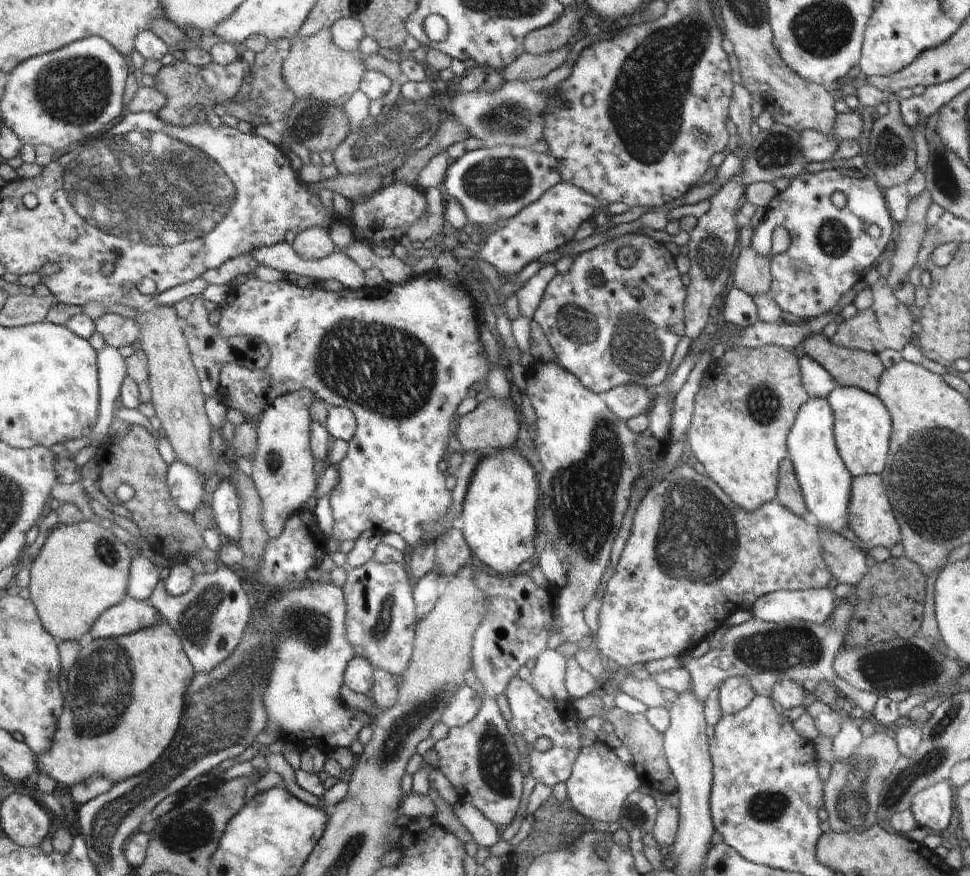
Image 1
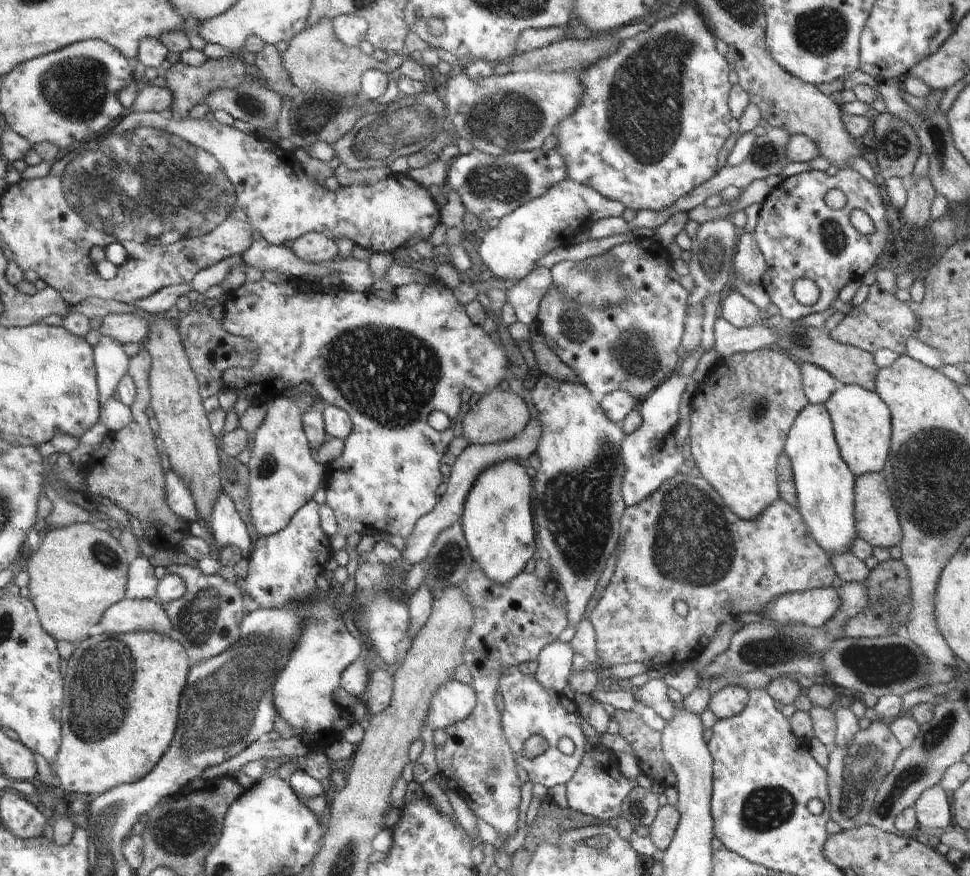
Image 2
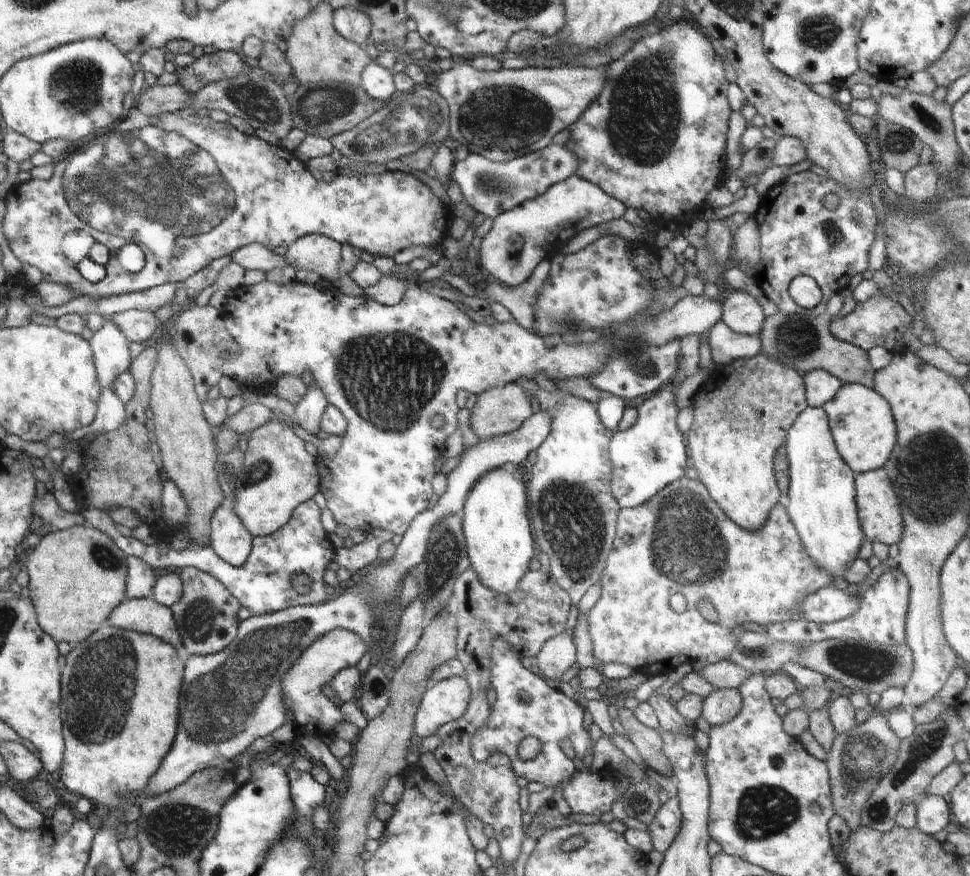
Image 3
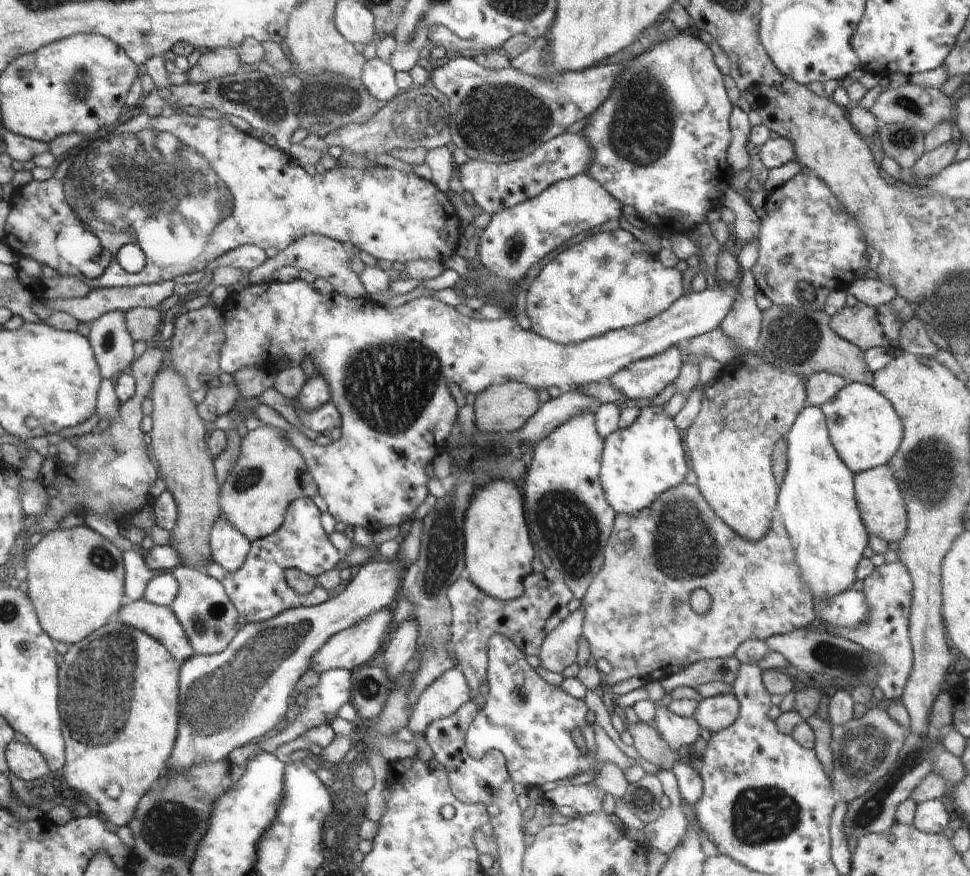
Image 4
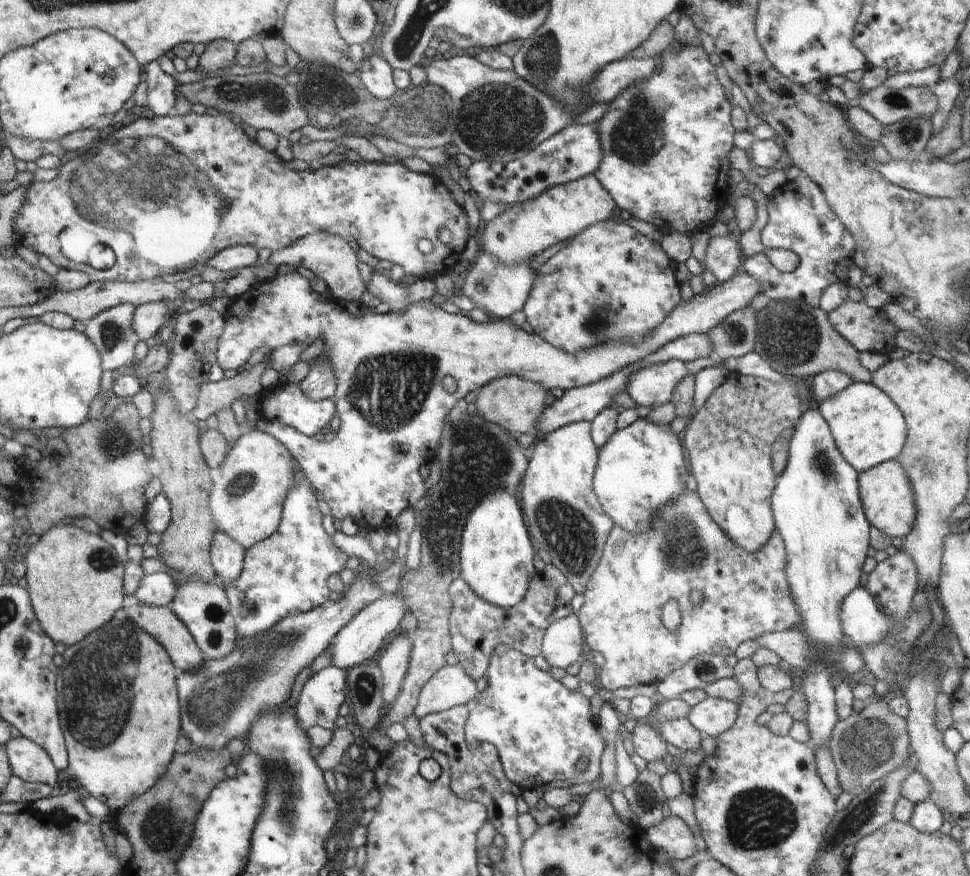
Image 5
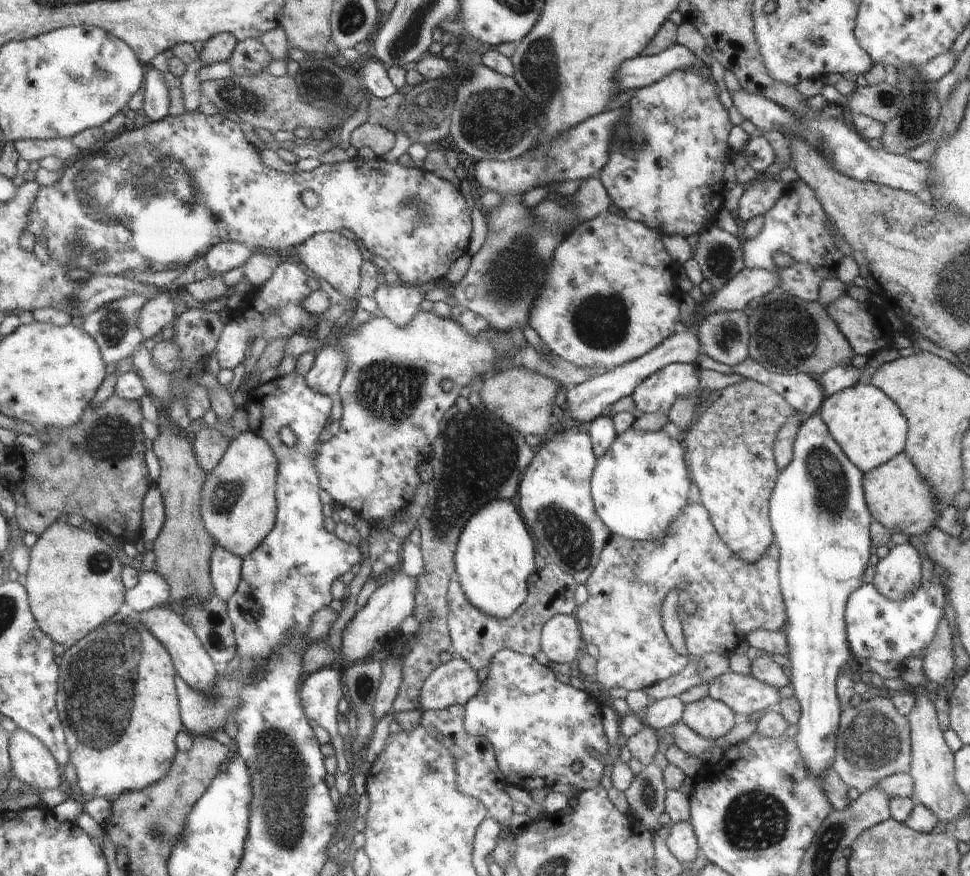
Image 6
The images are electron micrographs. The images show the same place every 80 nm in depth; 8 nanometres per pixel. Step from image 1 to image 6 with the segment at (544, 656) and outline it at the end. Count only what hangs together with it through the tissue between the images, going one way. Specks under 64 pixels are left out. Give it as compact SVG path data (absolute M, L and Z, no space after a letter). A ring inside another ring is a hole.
M554 615L541 630L541 650L550 662L571 664L585 640L573 615Z

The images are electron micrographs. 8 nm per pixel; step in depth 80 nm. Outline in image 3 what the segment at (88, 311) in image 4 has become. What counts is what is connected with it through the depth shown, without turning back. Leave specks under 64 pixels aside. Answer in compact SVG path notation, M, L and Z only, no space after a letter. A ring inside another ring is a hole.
M166 283L139 293L126 293L117 297L106 297L105 299L100 299L95 312L101 314L107 320L110 315L128 309L138 309L154 314L156 310L164 308L166 304L177 301L174 292L180 286L181 284L177 283Z

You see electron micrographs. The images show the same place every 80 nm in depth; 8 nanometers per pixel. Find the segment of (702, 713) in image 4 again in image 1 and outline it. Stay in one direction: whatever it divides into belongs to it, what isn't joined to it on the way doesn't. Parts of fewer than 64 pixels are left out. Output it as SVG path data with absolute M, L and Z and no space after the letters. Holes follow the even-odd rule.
M732 676L724 680L719 688L719 705L723 716L738 714L755 699L755 691L744 676Z

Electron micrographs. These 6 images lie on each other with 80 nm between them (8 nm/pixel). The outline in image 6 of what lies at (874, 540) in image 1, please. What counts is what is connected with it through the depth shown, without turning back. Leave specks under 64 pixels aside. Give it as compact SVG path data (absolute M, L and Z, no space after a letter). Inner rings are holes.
M903 452L883 465L866 471L863 476L863 491L872 520L892 533L904 532L909 537L920 535L934 526L936 518L942 512L935 502L933 491Z

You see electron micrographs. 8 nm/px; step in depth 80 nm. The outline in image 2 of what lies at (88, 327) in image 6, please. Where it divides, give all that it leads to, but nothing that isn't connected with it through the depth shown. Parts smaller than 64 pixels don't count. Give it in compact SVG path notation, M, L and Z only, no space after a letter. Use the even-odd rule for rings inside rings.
M101 334L94 348L95 371L98 372L99 396L108 402L116 397L116 386L127 374L130 357L124 352L124 345L116 338Z

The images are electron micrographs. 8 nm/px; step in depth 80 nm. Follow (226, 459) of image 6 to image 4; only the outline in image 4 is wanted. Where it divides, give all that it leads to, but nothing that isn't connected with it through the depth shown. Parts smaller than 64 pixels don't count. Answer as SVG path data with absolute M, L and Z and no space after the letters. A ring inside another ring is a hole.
M261 424L254 430L248 431L241 440L240 456L224 481L219 503L223 516L253 541L275 533L284 524L290 506L298 499L312 498L314 492L319 494L319 488L316 488L316 483L300 450L284 436L282 431L270 425Z

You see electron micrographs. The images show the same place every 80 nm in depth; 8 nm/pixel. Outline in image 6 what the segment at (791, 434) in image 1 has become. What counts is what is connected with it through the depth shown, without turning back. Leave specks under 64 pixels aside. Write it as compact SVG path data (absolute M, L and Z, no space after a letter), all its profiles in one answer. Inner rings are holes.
M819 413L806 416L802 418L801 426L798 429L795 441L793 442L793 457L788 464L787 468L780 473L780 486L776 487L776 494L772 494L772 530L776 530L776 542L779 546L779 585L782 587L783 599L786 603L787 610L787 624L784 626L787 643L789 646L789 656L784 661L787 665L786 670L790 676L790 686L793 688L793 695L797 698L801 706L801 717L799 718L798 734L796 735L797 747L801 754L801 760L805 762L809 773L816 777L821 784L821 778L824 773L827 773L827 768L833 763L833 756L835 755L835 744L837 737L837 730L839 725L839 718L841 717L840 703L836 694L836 681L838 675L846 671L847 660L850 656L851 650L848 646L846 625L845 625L845 608L847 598L853 590L856 590L862 585L862 574L869 565L871 536L869 528L872 522L870 511L865 501L863 491L863 476L864 473L852 464L848 457L844 454L836 439L830 434L826 423L821 419Z

